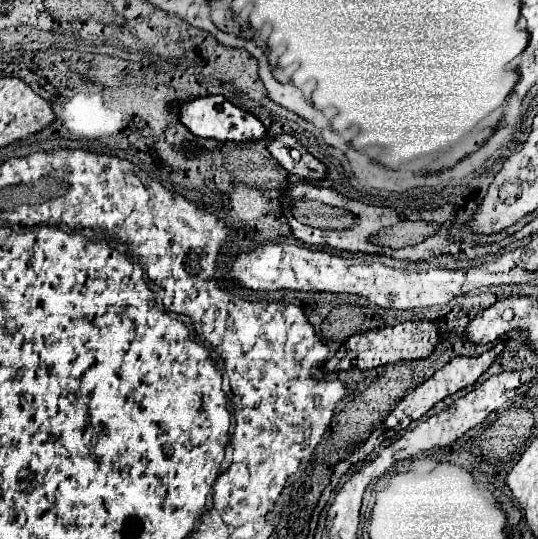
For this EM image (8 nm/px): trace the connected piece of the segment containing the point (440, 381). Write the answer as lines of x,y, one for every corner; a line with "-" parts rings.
501,341
501,343
497,343
495,347
491,347
489,351
477,355
477,357
465,357
465,355
453,357
453,359
451,359
449,363
445,363
431,379
423,381
419,387
415,387
411,393
407,393
407,395
403,397
403,401
397,405
397,409
385,419
383,427
391,427
391,429
395,429
395,431
401,431
401,429
405,429
405,427
409,425
411,419
415,421
415,419
423,417
437,401
445,399
447,395
451,395
451,393
455,393
455,391
459,391
459,389
463,389
463,387
473,385
473,383
489,369
489,365
499,357
499,353
505,351
505,347
507,347
507,341

